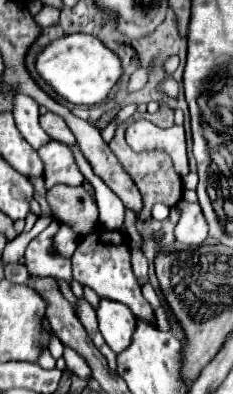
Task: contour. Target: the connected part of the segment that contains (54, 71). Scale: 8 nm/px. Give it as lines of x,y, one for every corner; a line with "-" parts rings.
69,34
51,42
37,58
37,72
43,76
47,84
53,86
57,94
67,98
79,106
95,106
101,104
111,88
123,74
121,58
109,50
99,38
89,34

